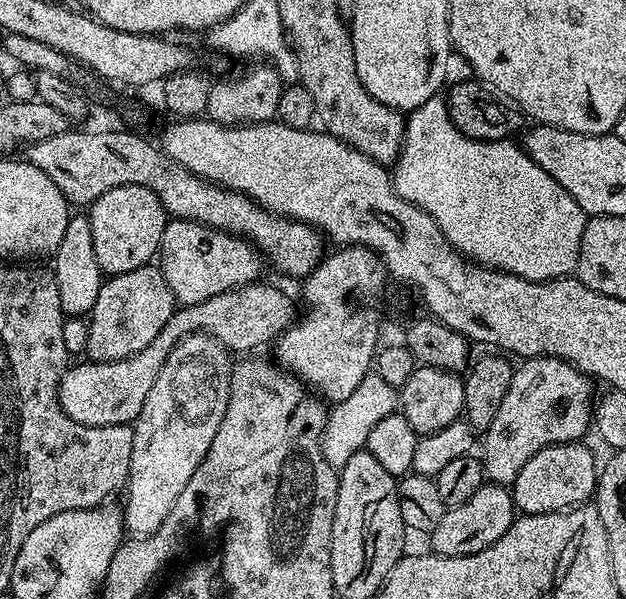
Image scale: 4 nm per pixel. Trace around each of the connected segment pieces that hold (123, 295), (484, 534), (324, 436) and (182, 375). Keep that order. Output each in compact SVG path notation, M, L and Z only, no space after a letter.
M145 266L126 274L108 276L101 283L98 302L94 302L86 320L88 337L84 340L84 348L88 351L87 359L101 364L146 350L146 346L162 334L162 326L170 322L173 311L172 291L168 289L159 267Z
M485 482L471 498L466 498L462 506L454 506L445 511L442 522L430 533L432 540L431 551L438 556L465 556L466 554L478 554L478 550L486 550L506 530L510 530L514 519L514 505L512 494L507 487Z
M369 374L362 378L358 390L350 394L350 398L339 401L332 413L327 413L324 421L324 430L320 434L320 446L326 462L334 469L341 469L354 458L356 452L361 451L367 445L370 438L370 430L382 422L382 418L393 415L398 408L398 390L383 381L381 376Z
M193 334L172 347L158 378L154 378L154 386L150 386L150 394L146 394L146 402L142 402L142 410L132 428L130 470L126 485L128 505L123 505L122 515L124 527L133 537L153 536L163 524L169 523L171 516L168 515L181 503L194 470L206 458L210 442L214 442L214 434L218 434L218 426L222 426L228 405L228 385L234 367L233 361L228 361L228 356L229 349L213 336Z

